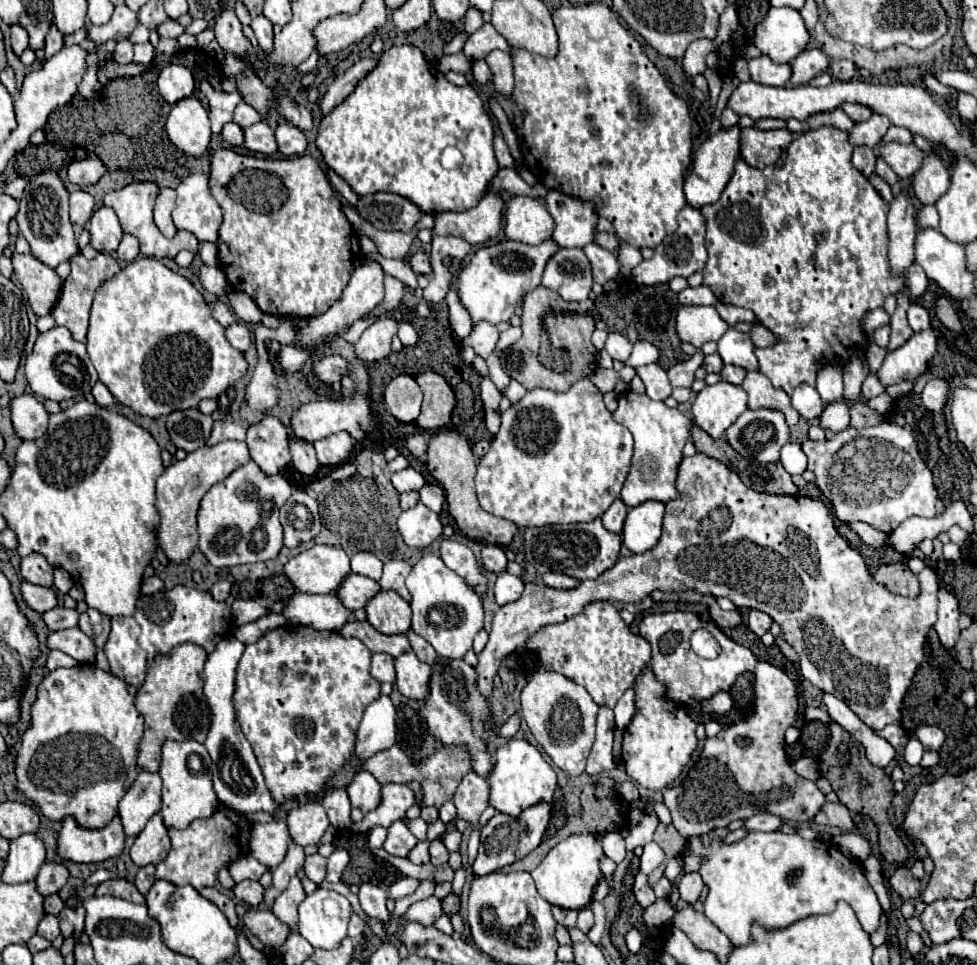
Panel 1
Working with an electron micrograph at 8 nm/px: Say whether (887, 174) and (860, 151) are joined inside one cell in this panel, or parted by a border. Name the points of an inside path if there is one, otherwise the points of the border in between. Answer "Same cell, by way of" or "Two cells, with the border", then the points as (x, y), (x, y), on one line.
Two cells, with the border (874, 173), (876, 161), (878, 160), (879, 156)

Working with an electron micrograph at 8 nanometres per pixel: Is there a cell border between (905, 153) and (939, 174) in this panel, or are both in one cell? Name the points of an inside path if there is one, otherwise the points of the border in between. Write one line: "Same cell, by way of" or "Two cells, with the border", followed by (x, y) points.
Two cells, with the border (911, 179), (913, 174), (921, 169), (924, 159), (928, 156), (928, 153), (923, 152), (920, 146), (913, 143)

